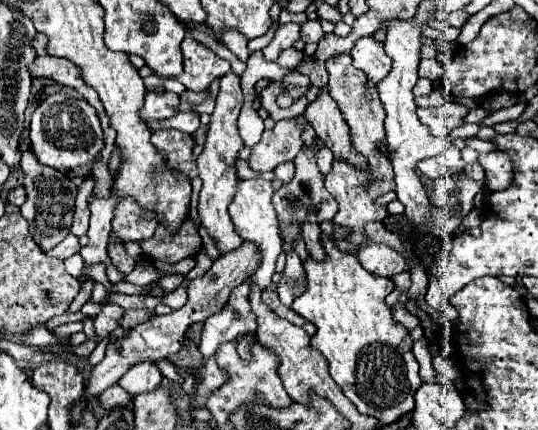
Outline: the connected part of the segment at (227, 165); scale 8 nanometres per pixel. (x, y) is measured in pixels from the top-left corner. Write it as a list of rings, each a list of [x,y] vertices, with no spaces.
[[[232,71],[220,79],[220,93],[216,97],[216,107],[210,117],[210,129],[206,133],[204,149],[198,157],[198,171],[202,179],[202,191],[200,191],[200,203],[198,203],[198,215],[202,227],[208,229],[208,233],[214,237],[218,243],[220,253],[228,253],[236,247],[242,245],[242,239],[238,239],[238,233],[234,231],[232,219],[228,215],[228,205],[232,201],[232,195],[238,191],[238,171],[236,171],[236,161],[238,153],[244,147],[244,141],[238,133],[238,115],[244,105],[244,93],[240,89],[240,77],[234,75]]]

